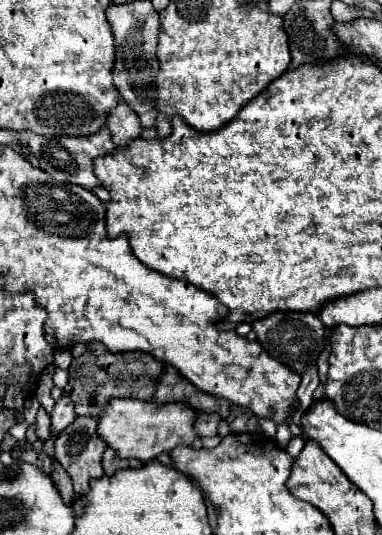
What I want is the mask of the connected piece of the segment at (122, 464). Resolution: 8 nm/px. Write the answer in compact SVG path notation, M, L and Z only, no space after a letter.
M106 448L102 466L104 466L104 474L114 474L116 470L122 470L122 468L140 468L142 462L140 460L122 460L114 448Z

